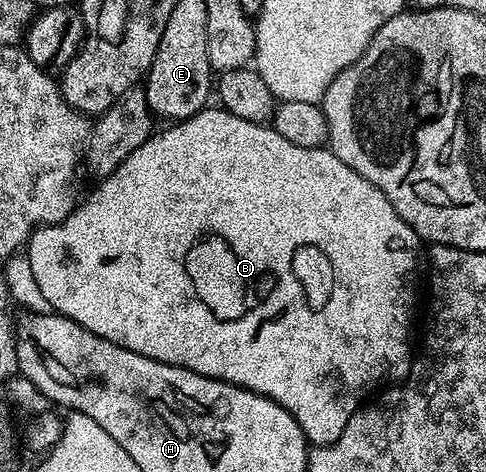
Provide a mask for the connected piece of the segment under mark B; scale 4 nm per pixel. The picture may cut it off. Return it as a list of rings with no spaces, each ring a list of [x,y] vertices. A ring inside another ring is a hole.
[[[208,106],[203,111],[190,116],[189,119],[172,123],[164,128],[167,128],[164,132],[156,131],[148,136],[143,144],[138,144],[133,150],[133,154],[129,154],[129,158],[125,158],[125,162],[121,162],[121,166],[117,166],[117,170],[102,177],[98,181],[99,189],[80,208],[78,205],[60,224],[48,224],[38,229],[27,241],[25,255],[29,258],[29,266],[33,266],[33,275],[37,277],[37,286],[41,286],[41,294],[45,294],[45,302],[49,302],[51,309],[58,315],[67,316],[85,330],[89,330],[125,350],[133,350],[137,354],[153,358],[157,362],[165,362],[178,368],[188,368],[202,376],[223,380],[226,384],[235,384],[239,388],[247,388],[251,392],[269,397],[285,410],[289,410],[289,414],[293,414],[293,418],[301,426],[301,430],[312,445],[326,446],[337,442],[337,438],[341,438],[341,430],[345,430],[349,418],[357,409],[363,407],[368,397],[380,387],[378,384],[382,380],[402,382],[411,373],[413,363],[413,348],[411,352],[410,344],[411,319],[415,316],[415,271],[419,268],[419,247],[421,247],[419,235],[403,221],[401,214],[397,214],[397,210],[393,210],[393,202],[389,202],[389,198],[385,198],[385,194],[381,194],[381,190],[377,186],[373,186],[373,182],[369,182],[361,174],[357,174],[357,170],[345,166],[345,162],[341,162],[341,158],[334,156],[326,147],[295,146],[281,134],[275,132],[271,126],[245,122],[245,118],[237,118],[237,114],[229,114],[222,106]]]

